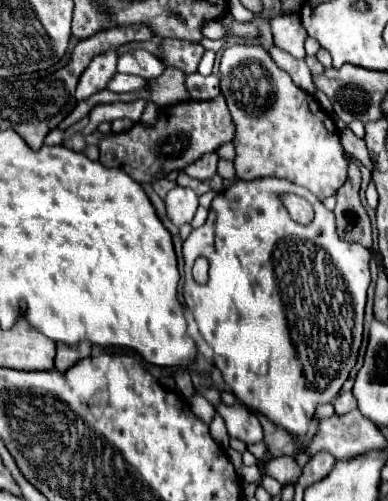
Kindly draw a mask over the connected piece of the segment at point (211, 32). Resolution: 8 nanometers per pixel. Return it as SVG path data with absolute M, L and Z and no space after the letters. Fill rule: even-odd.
M210 21L202 28L202 34L206 38L219 39L225 37L227 29L219 24L217 21Z

